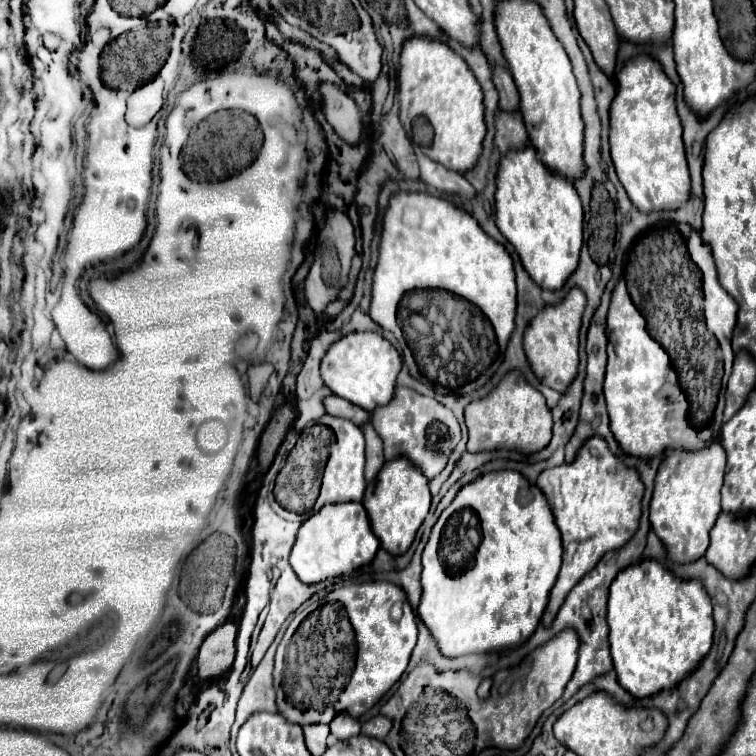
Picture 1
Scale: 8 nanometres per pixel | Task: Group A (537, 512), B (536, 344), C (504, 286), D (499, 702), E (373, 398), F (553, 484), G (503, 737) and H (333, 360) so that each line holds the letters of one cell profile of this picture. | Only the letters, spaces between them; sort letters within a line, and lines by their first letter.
A
B
C
D G
E H
F

